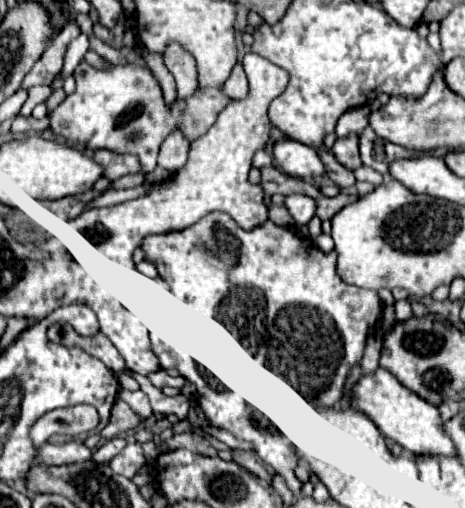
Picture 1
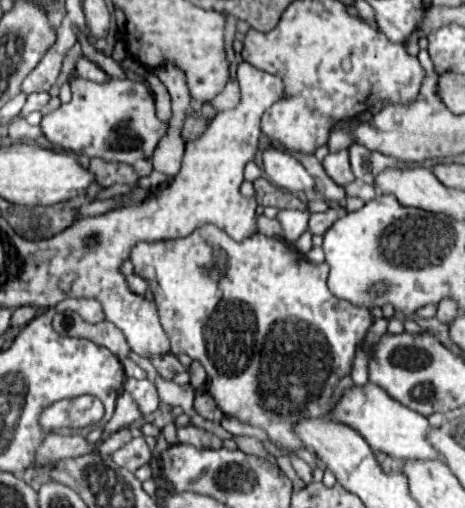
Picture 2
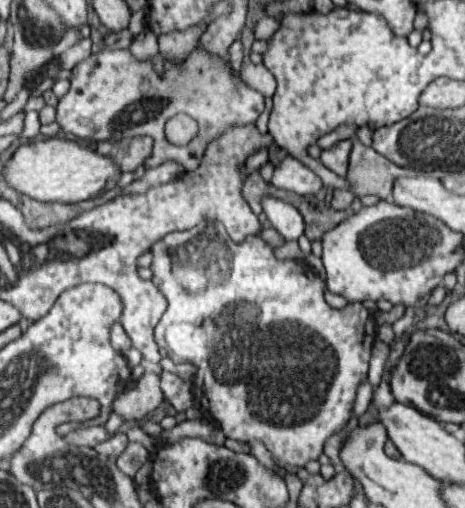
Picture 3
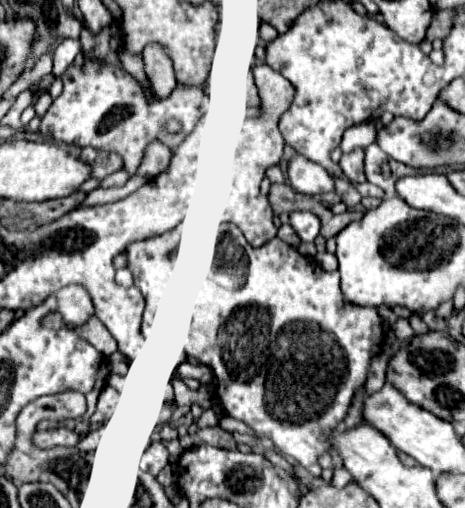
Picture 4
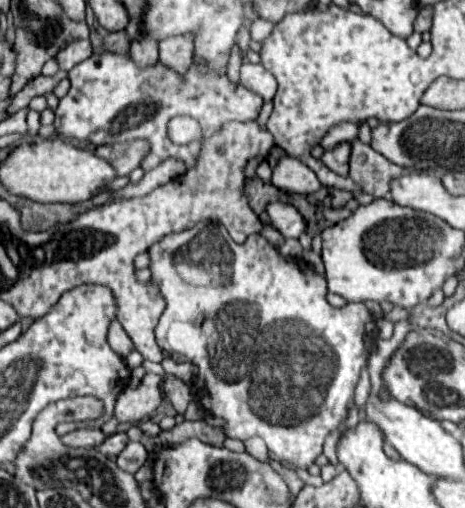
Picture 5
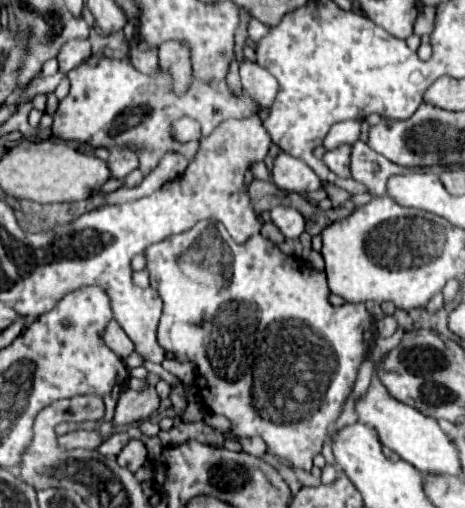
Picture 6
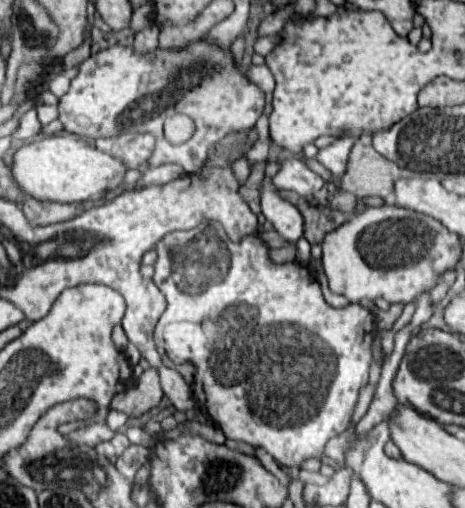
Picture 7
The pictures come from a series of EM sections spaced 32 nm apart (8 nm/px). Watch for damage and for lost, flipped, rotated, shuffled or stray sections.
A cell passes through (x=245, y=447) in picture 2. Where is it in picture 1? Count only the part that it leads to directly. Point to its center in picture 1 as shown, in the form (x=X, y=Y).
(x=248, y=461)

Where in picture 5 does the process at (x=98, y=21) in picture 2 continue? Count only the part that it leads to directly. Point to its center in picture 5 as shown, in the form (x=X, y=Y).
(x=111, y=15)

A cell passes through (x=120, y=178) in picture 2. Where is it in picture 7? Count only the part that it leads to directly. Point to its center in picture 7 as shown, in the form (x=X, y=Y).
(x=133, y=150)

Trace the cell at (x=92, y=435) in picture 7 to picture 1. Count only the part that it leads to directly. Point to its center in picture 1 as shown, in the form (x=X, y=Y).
(x=54, y=455)

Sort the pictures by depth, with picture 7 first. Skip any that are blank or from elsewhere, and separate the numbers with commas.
7, 3, 5, 6, 4, 1, 2

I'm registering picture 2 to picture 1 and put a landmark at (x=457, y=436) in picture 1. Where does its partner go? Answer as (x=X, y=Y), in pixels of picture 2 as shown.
(x=450, y=446)

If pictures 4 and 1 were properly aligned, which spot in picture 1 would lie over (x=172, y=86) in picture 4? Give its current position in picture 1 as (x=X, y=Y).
(x=195, y=80)

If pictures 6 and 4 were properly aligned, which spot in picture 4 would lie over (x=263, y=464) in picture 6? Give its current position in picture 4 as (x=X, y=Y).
(x=272, y=466)

